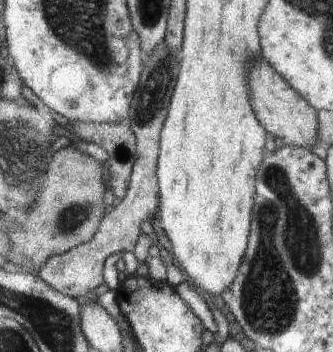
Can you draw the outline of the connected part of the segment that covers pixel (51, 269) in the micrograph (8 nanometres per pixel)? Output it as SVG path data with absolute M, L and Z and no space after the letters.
M165 41L157 45L149 56L144 58L144 71L141 73L139 87L132 101L132 109L128 115L130 129L135 135L136 159L131 171L129 186L122 202L110 207L96 233L88 244L80 244L68 252L51 257L41 269L42 279L54 286L55 290L70 297L82 297L88 291L103 283L102 270L107 257L118 253L135 250L138 236L142 231L140 223L149 220L155 222L160 205L160 182L157 178L157 157L160 155L161 129L169 111L169 101L180 75L180 55Z

